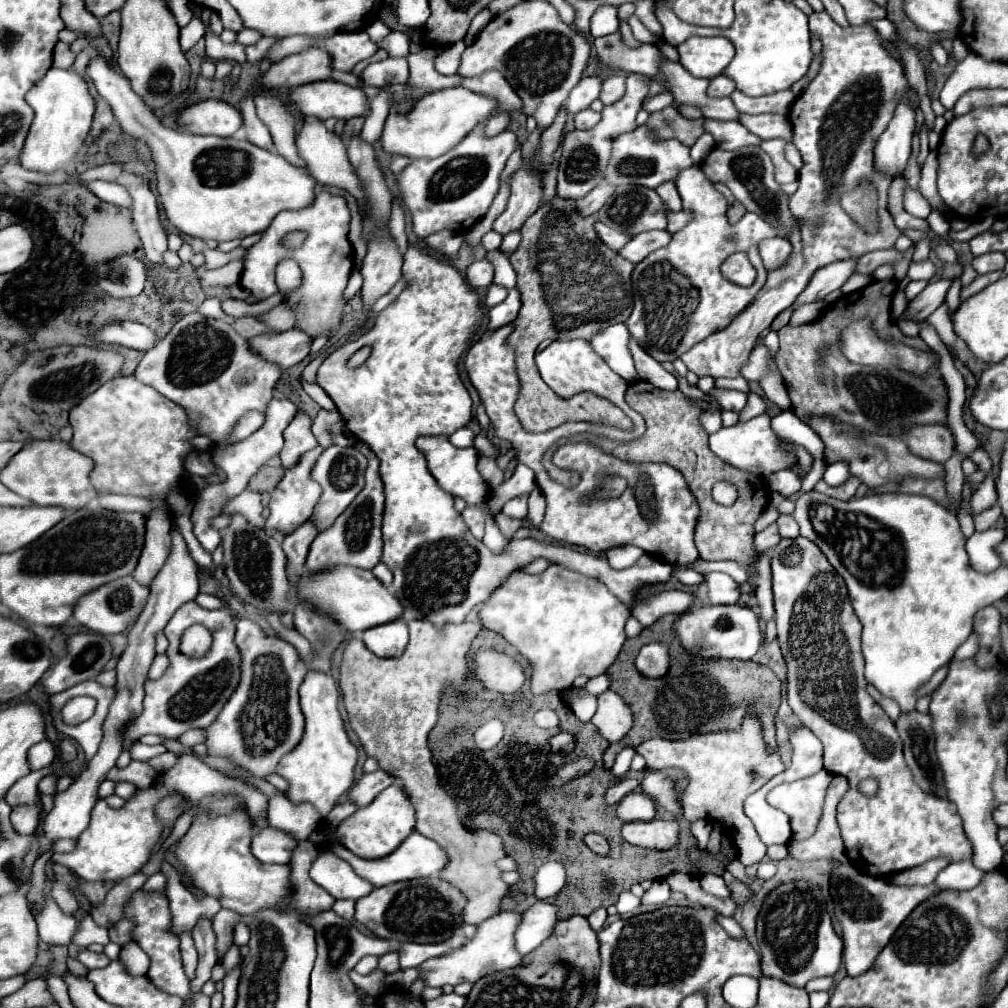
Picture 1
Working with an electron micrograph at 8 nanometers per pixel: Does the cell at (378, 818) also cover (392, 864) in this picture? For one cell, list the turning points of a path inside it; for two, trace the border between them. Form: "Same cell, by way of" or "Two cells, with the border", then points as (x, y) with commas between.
Two cells, with the border (346, 847), (361, 859), (382, 859), (387, 857), (387, 855), (393, 854), (393, 851), (396, 851), (401, 846), (401, 843), (416, 830)

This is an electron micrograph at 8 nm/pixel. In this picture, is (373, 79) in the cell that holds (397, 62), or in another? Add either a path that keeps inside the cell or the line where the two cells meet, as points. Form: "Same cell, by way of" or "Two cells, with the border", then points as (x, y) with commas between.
Same cell, by way of (382, 67)

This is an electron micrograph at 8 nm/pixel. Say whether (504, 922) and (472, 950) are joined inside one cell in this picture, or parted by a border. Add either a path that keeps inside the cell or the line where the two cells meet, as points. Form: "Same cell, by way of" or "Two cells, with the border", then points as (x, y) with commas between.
Same cell, by way of (490, 936)

